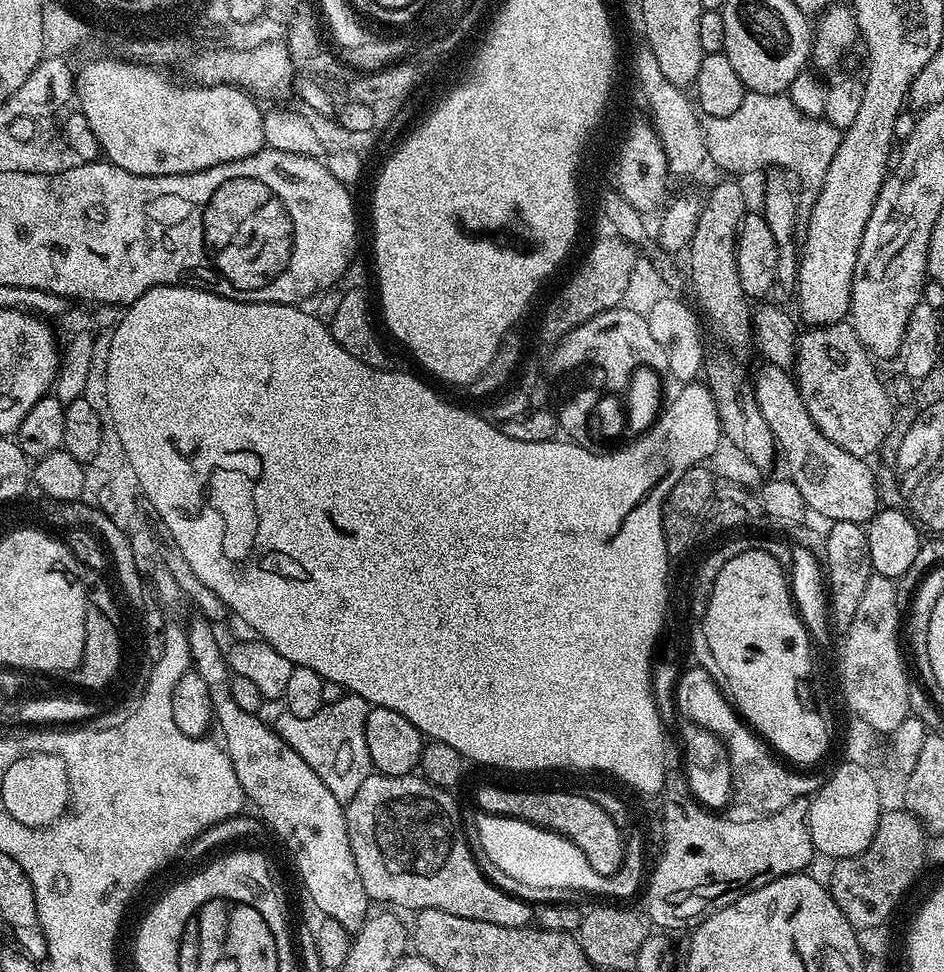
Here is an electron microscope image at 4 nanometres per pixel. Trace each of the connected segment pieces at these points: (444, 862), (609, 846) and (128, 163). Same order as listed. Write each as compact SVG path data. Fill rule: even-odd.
M369 774L366 782L358 786L354 798L347 801L346 811L348 813L348 833L350 834L350 846L354 854L354 862L358 866L358 874L362 874L362 886L366 886L366 894L369 901L380 903L380 906L397 904L400 908L433 908L442 910L446 914L458 914L458 918L474 918L474 922L490 922L494 926L510 926L511 928L527 928L533 923L534 908L529 901L520 900L517 896L511 896L508 892L503 892L498 886L494 886L482 874L478 862L472 857L472 846L468 843L466 828L460 825L460 808L452 801L451 791L435 788L434 785L425 780L419 774L411 776L381 776L379 774Z
M488 784L485 788L480 788L476 792L476 808L481 812L489 812L491 816L509 816L515 820L521 820L527 824L532 824L536 828L547 828L549 832L558 834L566 838L582 854L586 854L586 862L598 870L598 874L612 876L624 861L624 850L626 847L626 836L621 828L615 825L610 815L596 805L586 794L580 796L576 792L515 792L512 788L499 788L496 784Z
M111 58L112 60L92 60L89 64L79 66L75 73L75 99L80 99L78 111L84 115L86 122L90 122L90 130L100 143L101 153L106 157L108 163L118 166L122 170L130 170L130 174L139 176L177 176L187 172L201 172L210 166L218 166L226 162L234 162L242 158L250 158L250 154L260 151L265 147L263 138L263 118L265 113L256 104L257 101L249 96L241 88L234 88L231 84L201 84L199 82L187 82L188 84L175 84L168 80L164 72L159 72L148 62L133 62L131 59Z

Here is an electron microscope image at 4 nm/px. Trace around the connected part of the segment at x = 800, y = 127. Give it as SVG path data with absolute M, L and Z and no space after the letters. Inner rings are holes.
M747 91L742 100L742 105L738 106L736 110L734 110L733 114L728 114L726 117L715 117L714 114L707 114L706 111L698 110L698 122L702 128L703 138L706 141L707 146L707 154L708 160L711 163L715 163L718 167L728 171L725 173L728 174L736 174L732 172L752 172L754 170L758 170L764 166L782 166L792 173L796 174L799 182L800 188L803 194L807 197L809 201L814 201L817 198L817 195L821 192L822 182L825 180L826 170L829 169L830 161L834 154L838 150L838 146L840 145L840 130L839 127L836 128L834 125L824 122L825 120L821 120L819 117L811 118L803 114L802 111L795 108L795 104L790 100L789 95L785 93L780 93L778 95L766 95L766 94L758 94L757 92L749 92Z

